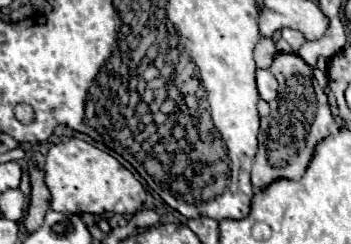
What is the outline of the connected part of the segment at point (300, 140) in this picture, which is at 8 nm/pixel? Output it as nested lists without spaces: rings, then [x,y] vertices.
[[[277,53],[269,71],[279,81],[279,95],[275,105],[271,103],[271,115],[261,119],[259,151],[251,171],[255,191],[269,187],[277,179],[299,181],[315,155],[317,143],[329,135],[329,127],[333,123],[327,95],[321,91],[311,67],[301,57]]]

